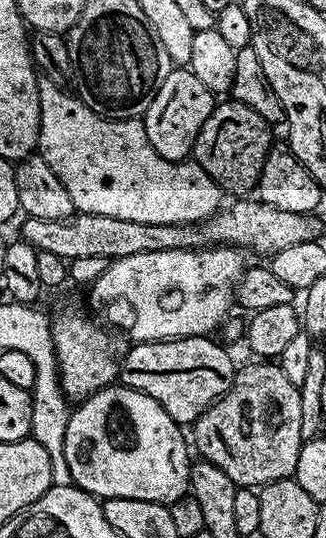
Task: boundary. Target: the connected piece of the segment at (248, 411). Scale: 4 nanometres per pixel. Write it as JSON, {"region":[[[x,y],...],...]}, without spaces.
{"region":[[[255,363],[259,365],[247,365],[236,372],[233,383],[229,387],[229,391],[223,397],[218,397],[195,422],[193,422],[193,430],[195,429],[195,441],[193,437],[193,445],[199,448],[198,456],[204,461],[213,463],[217,467],[221,467],[221,471],[225,471],[225,475],[229,475],[229,479],[233,479],[233,483],[237,487],[262,487],[273,483],[274,481],[286,481],[292,476],[297,467],[297,455],[303,446],[303,436],[301,435],[301,395],[299,394],[298,385],[289,383],[289,379],[285,375],[285,371],[279,369],[275,363]]]}

